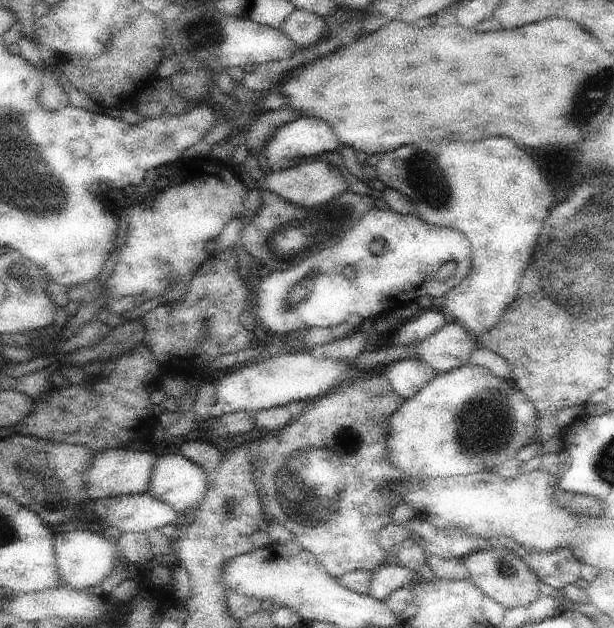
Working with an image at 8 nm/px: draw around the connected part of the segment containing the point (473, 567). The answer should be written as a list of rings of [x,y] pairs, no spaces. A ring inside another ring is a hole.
[[[502,548],[477,551],[466,556],[463,562],[483,594],[503,605],[506,611],[517,607],[529,608],[542,594],[540,592],[541,581],[538,576],[514,552]]]

